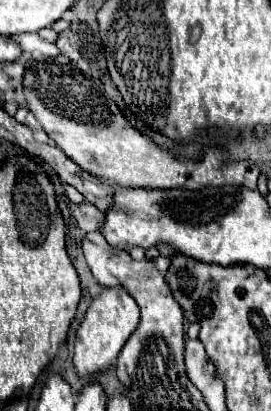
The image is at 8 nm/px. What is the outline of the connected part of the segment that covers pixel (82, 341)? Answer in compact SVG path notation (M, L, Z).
M104 287L92 301L76 333L74 365L80 377L96 375L116 363L116 357L140 321L140 309L124 287Z

